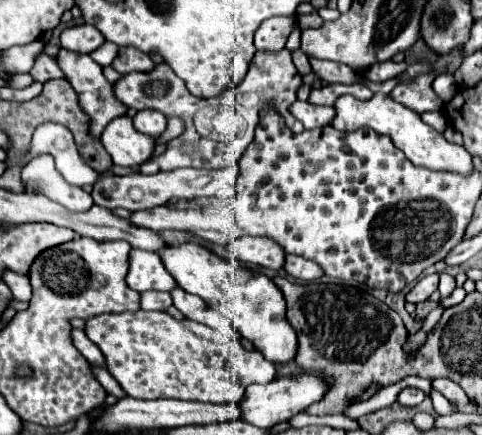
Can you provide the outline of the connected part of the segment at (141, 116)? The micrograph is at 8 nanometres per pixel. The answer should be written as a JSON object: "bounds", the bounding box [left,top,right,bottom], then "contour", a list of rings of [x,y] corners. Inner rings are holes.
{"bounds":[134,109,166,137],"contour":[[[144,109],[144,111],[138,111],[134,117],[134,127],[140,131],[140,133],[146,133],[150,137],[160,137],[164,131],[166,131],[166,117],[156,111],[156,109]]]}

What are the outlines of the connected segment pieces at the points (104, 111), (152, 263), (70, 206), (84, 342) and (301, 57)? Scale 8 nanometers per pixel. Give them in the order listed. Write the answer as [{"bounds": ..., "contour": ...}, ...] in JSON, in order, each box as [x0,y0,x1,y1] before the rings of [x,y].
[{"bounds":[56,49,126,137],"contour":[[[60,49],[58,57],[56,57],[60,69],[64,71],[66,79],[70,81],[70,85],[74,87],[76,95],[78,95],[78,101],[80,101],[80,107],[82,111],[86,111],[88,119],[90,119],[90,133],[94,137],[100,137],[104,127],[114,119],[114,117],[120,117],[126,113],[126,107],[114,97],[112,93],[112,83],[106,81],[106,77],[102,75],[102,67],[92,61],[90,55],[78,55],[78,53],[70,53],[66,49]]]},{"bounds":[126,251,176,293],"contour":[[[130,251],[130,269],[126,275],[126,283],[130,289],[144,293],[150,289],[156,291],[170,291],[176,287],[174,277],[162,265],[158,253],[148,251]]]},{"bounds":[22,155,94,211],"contour":[[[48,155],[34,157],[22,167],[22,183],[26,193],[46,195],[56,203],[62,203],[68,211],[88,211],[94,205],[90,193],[86,193],[82,187],[66,183],[62,175],[58,175],[54,159]]]},{"bounds":[72,329,108,369],"contour":[[[74,329],[74,331],[72,331],[72,339],[74,339],[74,345],[78,347],[78,351],[90,361],[90,365],[94,365],[94,367],[102,367],[102,369],[108,369],[102,351],[100,351],[94,343],[90,343],[90,339],[86,337],[84,331]]]},{"bounds":[292,49,312,75],"contour":[[[298,49],[298,51],[294,51],[292,53],[292,61],[294,61],[294,65],[298,67],[298,71],[302,73],[302,75],[308,75],[308,73],[312,73],[312,67],[310,67],[310,59]]]}]

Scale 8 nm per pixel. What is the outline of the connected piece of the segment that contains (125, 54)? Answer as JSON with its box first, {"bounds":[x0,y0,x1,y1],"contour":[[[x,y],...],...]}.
{"bounds":[112,47,154,73],"contour":[[[120,47],[116,59],[112,61],[112,67],[118,73],[130,73],[130,71],[150,71],[154,63],[144,51],[134,51],[134,47]]]}

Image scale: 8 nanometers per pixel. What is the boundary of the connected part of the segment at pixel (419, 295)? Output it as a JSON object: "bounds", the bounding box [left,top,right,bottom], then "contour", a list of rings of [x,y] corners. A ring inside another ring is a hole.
{"bounds":[406,273,438,303],"contour":[[[432,273],[432,275],[422,277],[422,279],[416,283],[416,287],[406,295],[406,301],[410,301],[410,303],[426,301],[434,291],[438,291],[438,273]]]}

